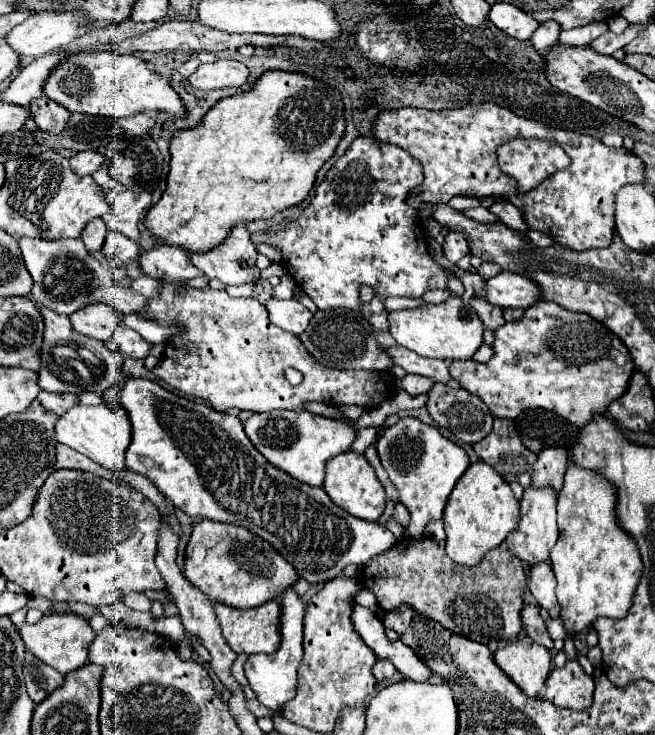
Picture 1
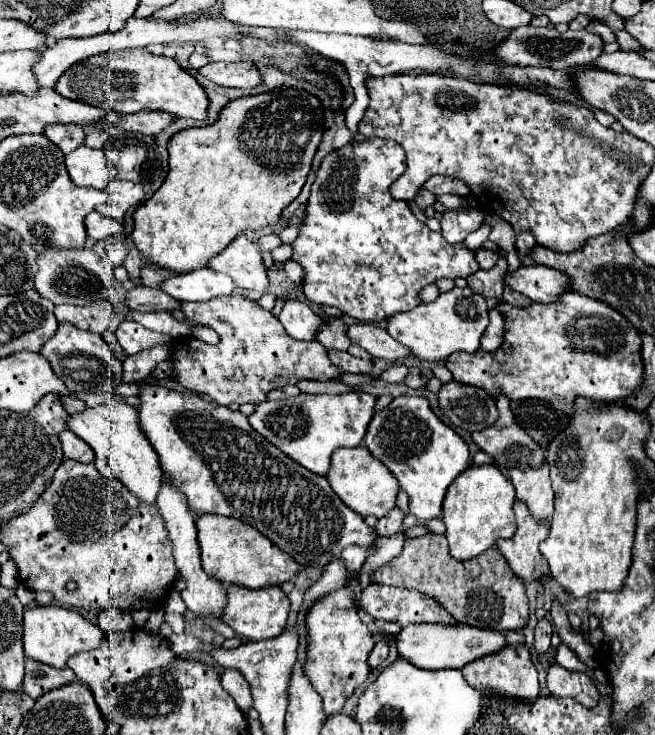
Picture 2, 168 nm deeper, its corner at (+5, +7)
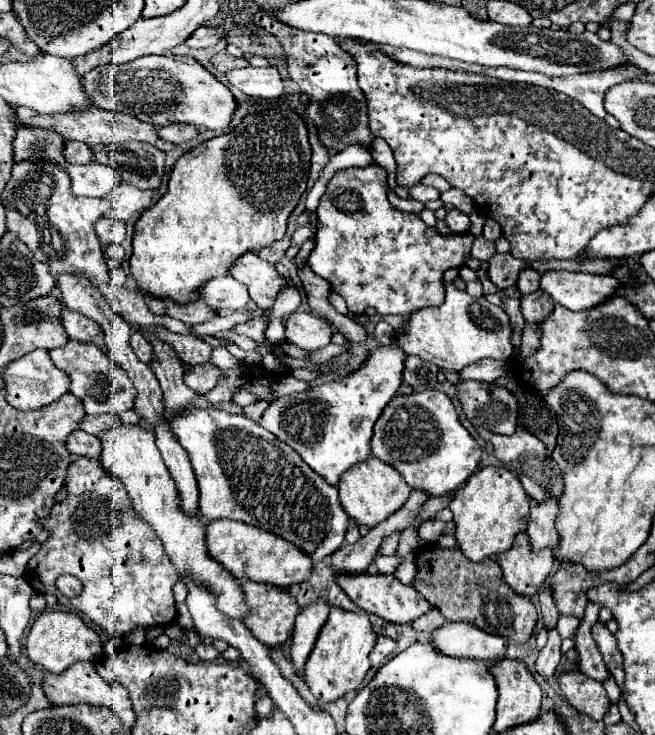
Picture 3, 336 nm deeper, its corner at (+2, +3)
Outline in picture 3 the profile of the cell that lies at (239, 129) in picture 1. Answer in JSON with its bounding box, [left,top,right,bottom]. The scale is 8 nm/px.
[130,108,310,304]

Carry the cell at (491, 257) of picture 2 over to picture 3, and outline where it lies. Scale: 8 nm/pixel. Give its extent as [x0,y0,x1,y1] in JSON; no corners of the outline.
[470,236,496,262]

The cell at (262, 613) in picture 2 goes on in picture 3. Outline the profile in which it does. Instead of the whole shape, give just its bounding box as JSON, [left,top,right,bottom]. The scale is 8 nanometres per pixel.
[242,580,300,648]

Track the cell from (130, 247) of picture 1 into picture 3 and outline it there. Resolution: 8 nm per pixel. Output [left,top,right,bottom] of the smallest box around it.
[104,244,124,268]

